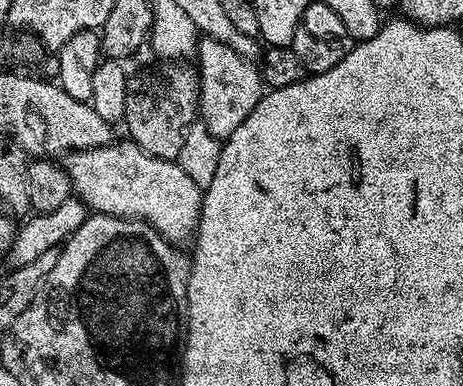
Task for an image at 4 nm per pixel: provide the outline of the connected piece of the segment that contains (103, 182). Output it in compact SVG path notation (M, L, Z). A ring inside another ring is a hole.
M112 141L106 147L93 147L92 149L84 149L83 151L75 149L65 156L64 166L66 172L70 175L70 179L74 183L74 195L81 199L91 212L100 215L118 215L122 219L142 219L143 222L155 227L156 230L172 244L182 245L185 239L187 239L187 241L193 240L198 230L198 218L202 215L203 188L198 187L196 181L192 181L192 177L188 177L188 173L184 173L184 169L180 169L180 165L177 161L152 157L144 149L137 147L133 141L125 142L126 143L118 143L118 141Z

